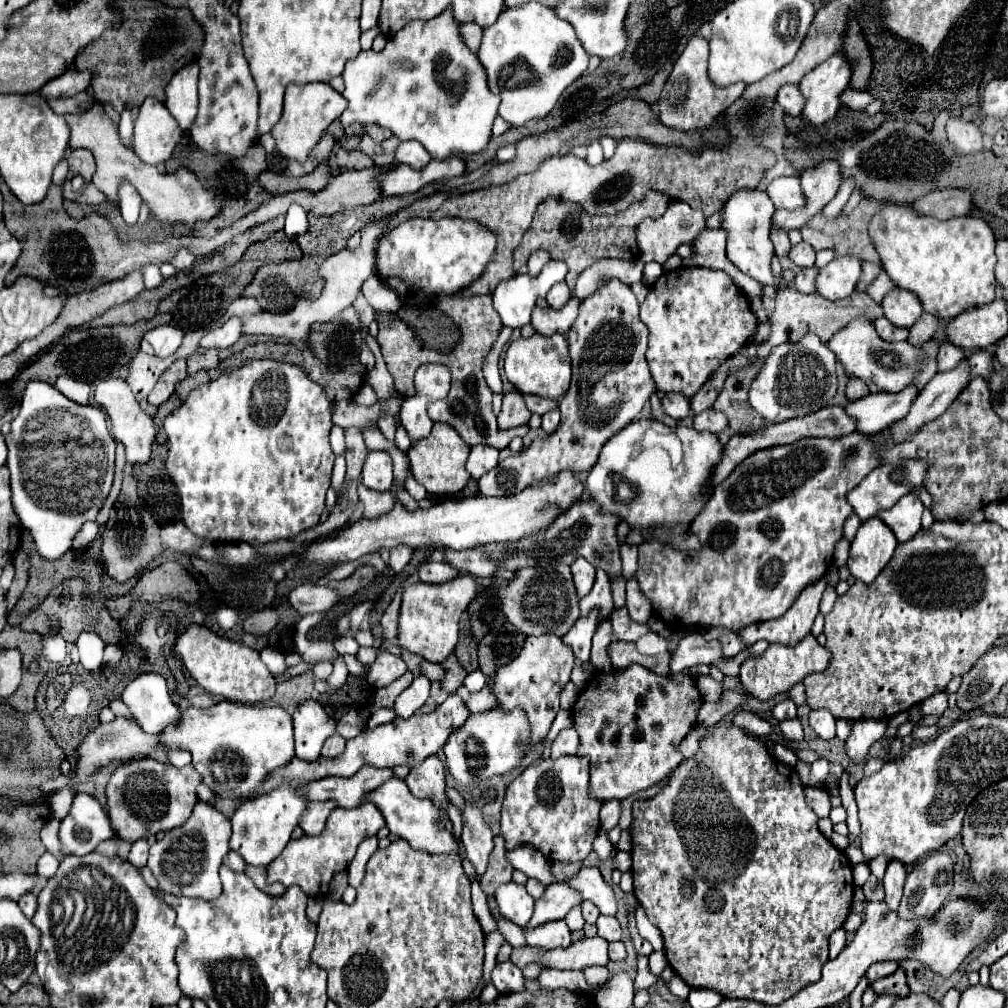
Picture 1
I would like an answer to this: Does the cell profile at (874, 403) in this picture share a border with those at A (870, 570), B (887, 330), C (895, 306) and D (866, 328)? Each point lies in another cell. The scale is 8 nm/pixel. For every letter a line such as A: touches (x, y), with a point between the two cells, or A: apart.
A: apart
B: apart
C: apart
D: touches (896, 392)

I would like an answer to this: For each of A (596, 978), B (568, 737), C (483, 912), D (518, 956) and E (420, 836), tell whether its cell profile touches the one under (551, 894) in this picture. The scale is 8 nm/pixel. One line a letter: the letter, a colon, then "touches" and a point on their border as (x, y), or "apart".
A: apart
B: apart
C: apart
D: apart
E: apart

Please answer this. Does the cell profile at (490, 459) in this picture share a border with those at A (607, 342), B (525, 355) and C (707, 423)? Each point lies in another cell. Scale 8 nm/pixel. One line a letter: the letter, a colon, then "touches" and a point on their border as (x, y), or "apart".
A: touches (489, 470)
B: apart
C: apart

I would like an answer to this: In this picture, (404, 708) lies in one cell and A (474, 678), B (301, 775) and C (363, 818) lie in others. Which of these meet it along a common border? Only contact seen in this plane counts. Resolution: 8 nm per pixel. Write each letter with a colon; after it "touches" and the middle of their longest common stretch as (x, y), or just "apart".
A: apart
B: touches (407, 717)
C: apart

